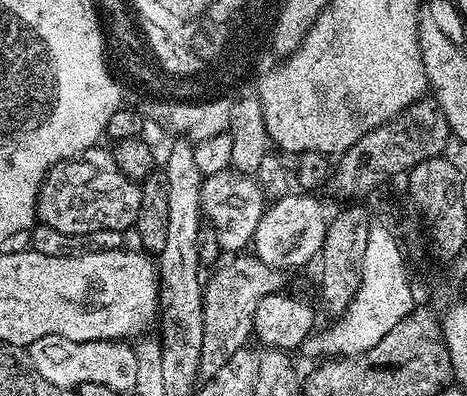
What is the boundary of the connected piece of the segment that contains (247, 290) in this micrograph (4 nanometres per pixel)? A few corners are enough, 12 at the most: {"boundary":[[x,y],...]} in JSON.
{"boundary":[[236,255],[203,286],[201,378],[249,344],[281,270]]}

